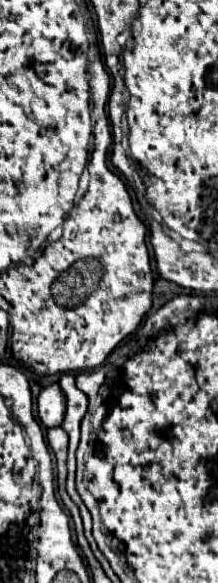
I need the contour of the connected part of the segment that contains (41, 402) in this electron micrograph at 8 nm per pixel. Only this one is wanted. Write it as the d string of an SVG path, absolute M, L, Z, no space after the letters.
M58 383L48 385L38 395L38 417L46 427L58 427L62 423L66 405L64 395L58 387Z

